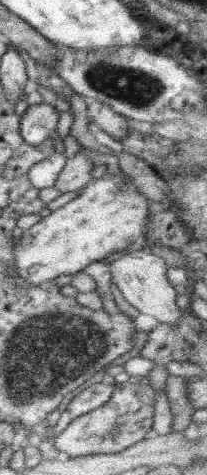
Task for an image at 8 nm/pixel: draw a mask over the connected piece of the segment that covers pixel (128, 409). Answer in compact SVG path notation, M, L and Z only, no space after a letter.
M131 376L129 380L116 382L113 386L113 393L107 403L85 415L75 417L61 433L50 436L59 451L65 451L69 457L119 453L153 434L156 391L149 384L149 379Z

